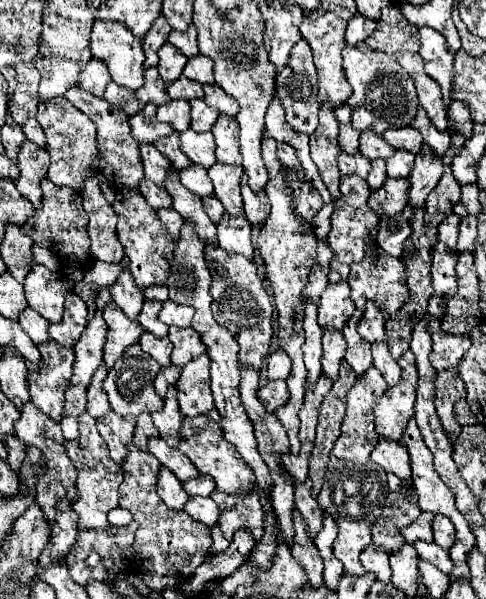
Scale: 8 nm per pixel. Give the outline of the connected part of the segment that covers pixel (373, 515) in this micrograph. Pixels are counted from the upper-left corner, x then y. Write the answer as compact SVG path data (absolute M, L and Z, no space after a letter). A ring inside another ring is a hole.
M369 368L369 372L365 372L365 376L361 376L361 380L357 380L353 384L353 388L349 390L347 394L347 414L343 418L343 424L341 424L341 436L337 438L337 444L333 446L331 454L329 454L329 466L325 470L325 482L323 482L323 488L317 496L317 502L323 510L327 510L333 518L335 518L335 524L339 526L339 536L335 538L333 542L333 554L335 558L343 564L343 572L345 574L351 574L351 576L361 576L365 570L361 568L361 562L359 562L359 554L371 544L371 526L375 524L375 520L381 516L381 508L383 508L383 502L389 494L389 486L387 486L387 476L385 476L385 470L383 468L377 468L377 464L373 464L369 460L369 452L375 448L377 444L377 436L375 436L375 424L373 424L373 408L377 406L379 398L385 394L387 390L387 384L385 384L385 378L375 370L375 368Z

